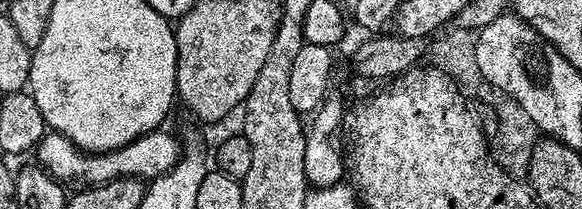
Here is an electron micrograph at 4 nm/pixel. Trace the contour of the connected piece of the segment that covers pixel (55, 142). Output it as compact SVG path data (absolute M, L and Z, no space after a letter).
M161 129L149 130L146 135L137 135L134 141L122 145L113 151L81 151L74 146L65 135L55 133L45 134L35 148L39 166L54 179L65 185L79 185L80 187L93 187L102 185L106 181L115 179L142 179L151 181L157 179L162 173L171 169L182 154L181 144L176 144L172 135L167 135Z

